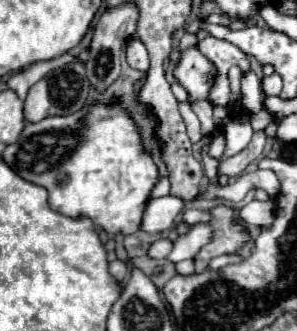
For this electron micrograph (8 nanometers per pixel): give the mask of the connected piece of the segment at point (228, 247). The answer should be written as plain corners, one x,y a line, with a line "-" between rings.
218,205
210,209
210,213
212,213
212,219
208,223
212,227
212,241
204,245
194,257
196,273
202,273
208,267
210,259
224,253
228,255
238,253
250,241
250,233
246,231
246,227
242,223
236,223
232,207

